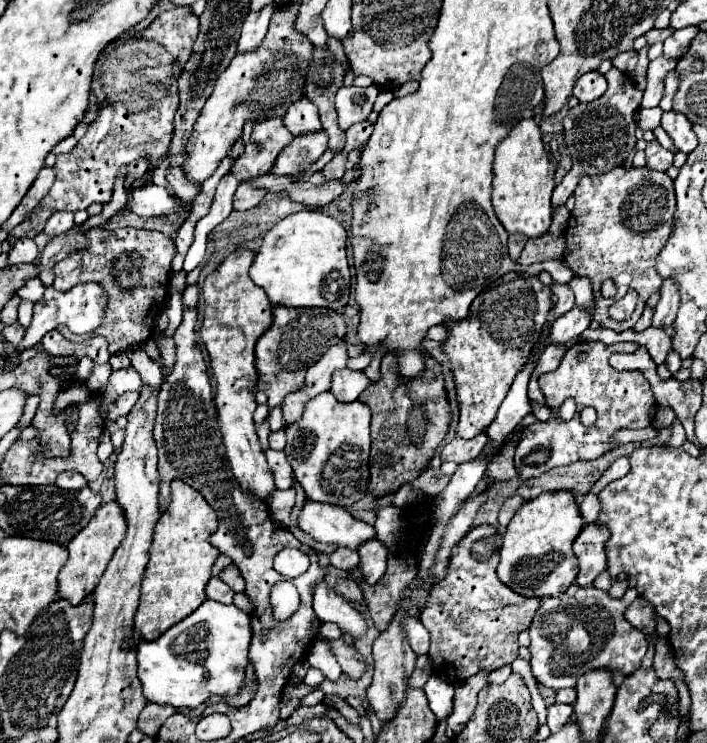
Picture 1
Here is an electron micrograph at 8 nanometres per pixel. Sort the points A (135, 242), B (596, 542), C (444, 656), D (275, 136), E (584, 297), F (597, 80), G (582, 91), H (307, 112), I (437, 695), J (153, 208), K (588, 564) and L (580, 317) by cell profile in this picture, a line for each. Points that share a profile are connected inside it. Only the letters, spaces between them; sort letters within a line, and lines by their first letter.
A
B K
C
D
E
F G
H
I
J
L

